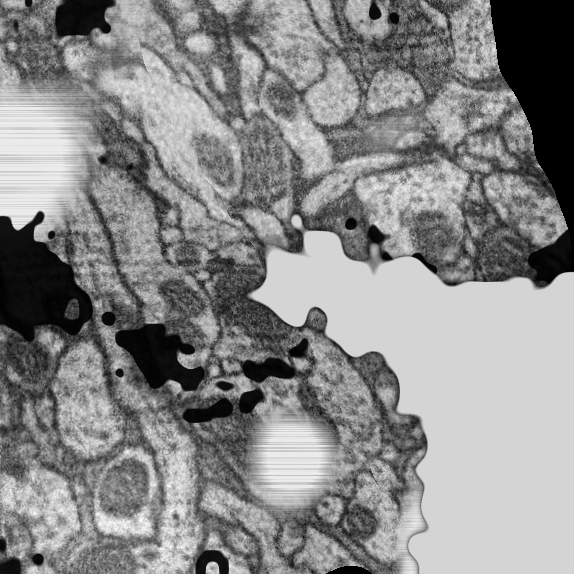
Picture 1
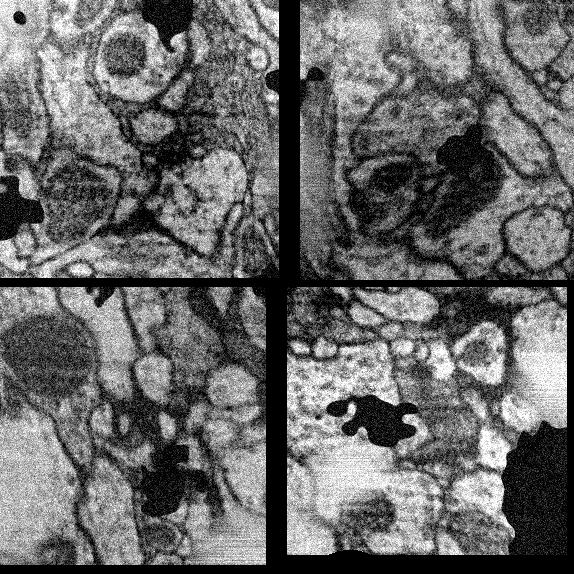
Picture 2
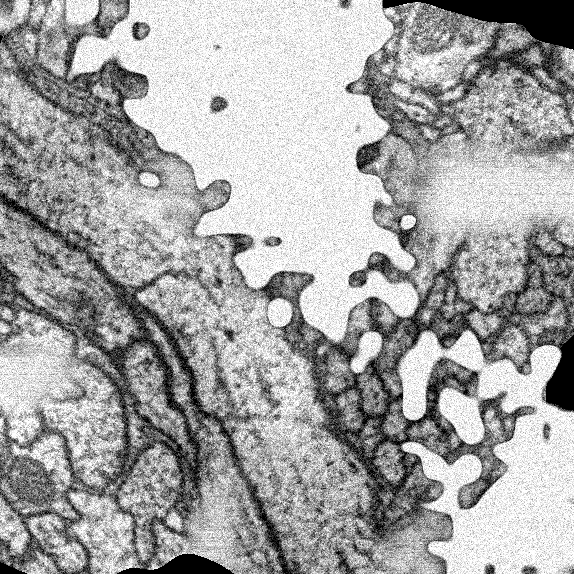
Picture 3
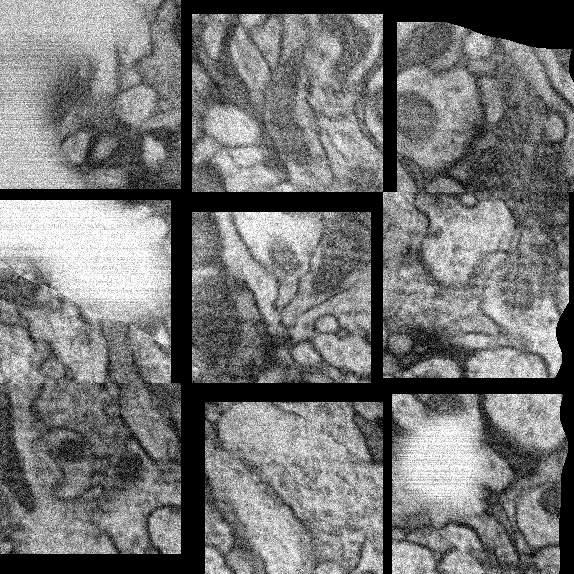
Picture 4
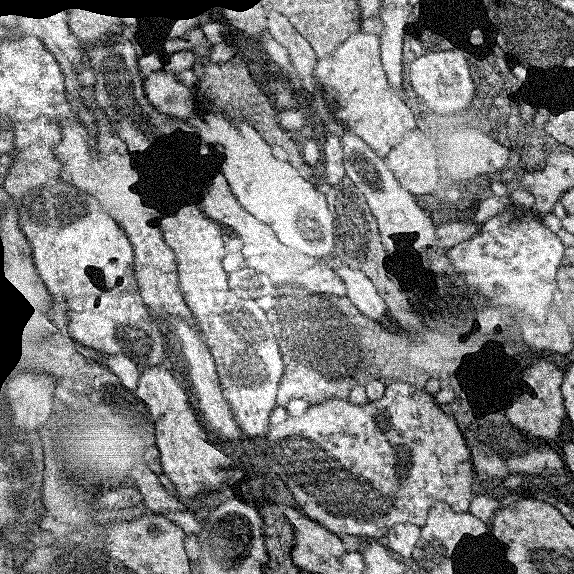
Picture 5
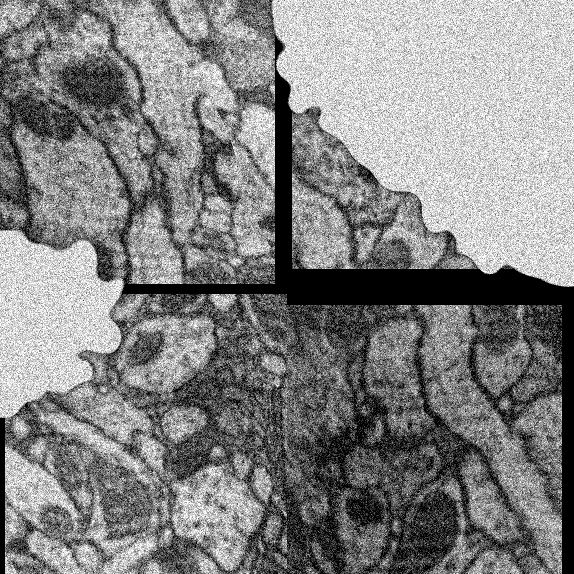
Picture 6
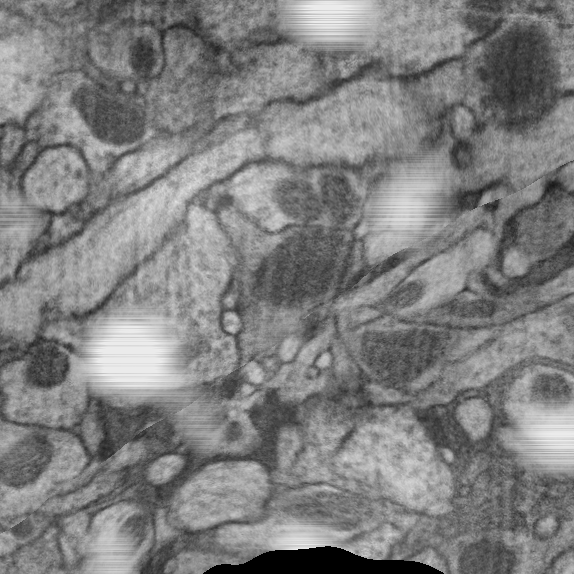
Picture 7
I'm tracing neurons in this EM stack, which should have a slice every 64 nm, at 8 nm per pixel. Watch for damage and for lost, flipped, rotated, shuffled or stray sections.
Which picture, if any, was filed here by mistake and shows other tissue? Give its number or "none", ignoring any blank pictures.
3

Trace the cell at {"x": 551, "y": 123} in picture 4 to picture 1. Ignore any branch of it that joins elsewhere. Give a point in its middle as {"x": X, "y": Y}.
{"x": 434, "y": 14}

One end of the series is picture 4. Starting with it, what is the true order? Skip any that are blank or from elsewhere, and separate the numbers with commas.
4, 2, 7, 6, 5, 1

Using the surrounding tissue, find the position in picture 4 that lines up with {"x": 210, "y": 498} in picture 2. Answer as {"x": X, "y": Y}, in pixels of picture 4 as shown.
{"x": 210, "y": 232}

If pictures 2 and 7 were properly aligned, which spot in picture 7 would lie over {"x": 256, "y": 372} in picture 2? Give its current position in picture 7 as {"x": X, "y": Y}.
{"x": 530, "y": 274}

